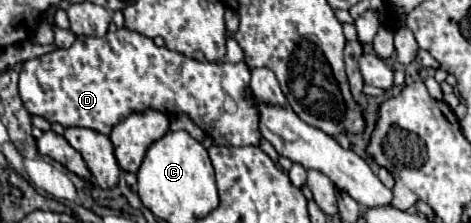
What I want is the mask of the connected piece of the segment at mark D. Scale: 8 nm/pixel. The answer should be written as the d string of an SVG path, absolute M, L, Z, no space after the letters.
M126 27L116 33L106 33L104 37L76 37L74 45L68 49L54 49L46 55L28 59L20 69L18 83L20 99L30 115L40 115L48 123L60 123L68 127L86 127L104 135L110 135L112 127L124 121L128 115L154 109L166 115L188 115L214 145L240 147L240 145L260 145L262 135L258 129L260 113L250 95L250 69L246 63L208 63L190 59L168 47L156 47L150 37L144 37Z

